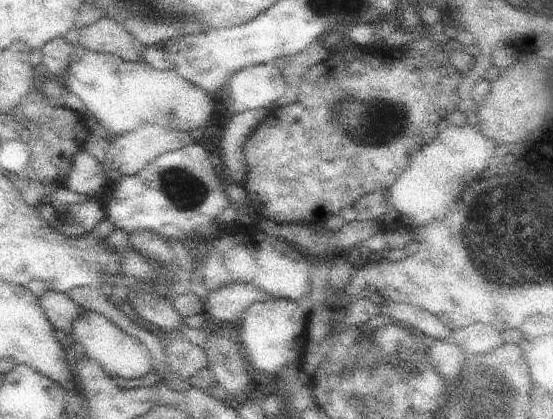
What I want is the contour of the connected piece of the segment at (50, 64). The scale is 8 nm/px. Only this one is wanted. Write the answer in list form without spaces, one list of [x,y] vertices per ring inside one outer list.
[[[55,38],[42,48],[42,62],[47,67],[47,75],[64,79],[71,63],[74,61],[75,46],[67,38]]]

